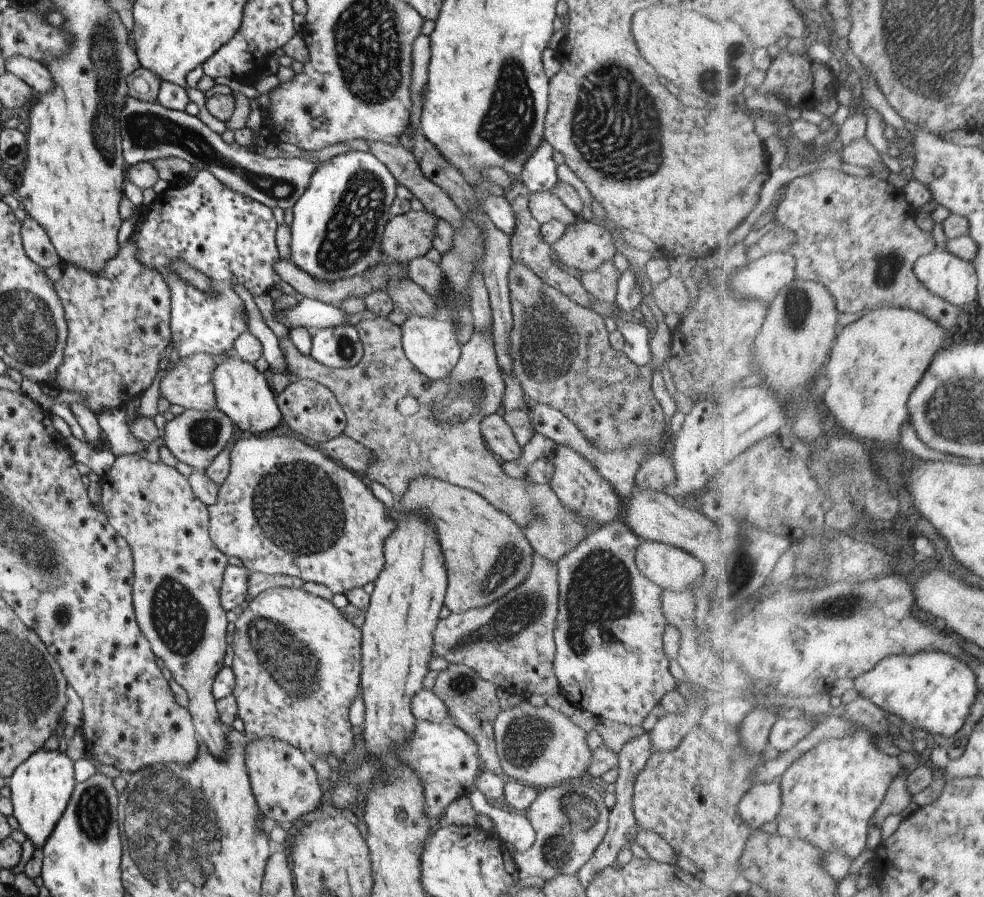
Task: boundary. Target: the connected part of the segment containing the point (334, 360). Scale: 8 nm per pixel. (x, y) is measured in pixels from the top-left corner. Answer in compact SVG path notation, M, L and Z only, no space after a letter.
M355 326L322 328L311 337L309 355L327 369L351 368L362 355L362 344Z

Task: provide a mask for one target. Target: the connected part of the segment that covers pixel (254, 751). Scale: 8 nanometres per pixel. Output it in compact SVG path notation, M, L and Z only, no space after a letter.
M260 738L248 742L244 763L254 801L263 816L275 820L286 830L297 818L306 820L304 814L318 811L324 787L316 777L307 754L283 741Z

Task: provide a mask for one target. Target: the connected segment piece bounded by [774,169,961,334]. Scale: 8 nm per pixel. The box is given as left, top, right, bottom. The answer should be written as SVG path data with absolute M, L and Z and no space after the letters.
M819 169L812 173L803 174L801 177L797 177L788 183L788 189L784 194L781 201L778 201L774 205L776 223L783 225L795 236L795 244L791 246L791 252L796 258L796 278L804 281L822 281L827 285L827 288L833 293L836 298L836 304L840 312L857 312L860 310L873 310L881 307L909 307L921 312L924 312L927 316L930 316L936 322L940 322L950 334L957 330L957 322L959 322L959 316L961 316L961 307L951 304L945 299L935 296L928 288L923 286L923 283L919 280L916 272L914 271L914 264L917 259L920 259L923 255L933 252L935 248L935 240L931 233L924 232L917 226L915 222L915 209L907 202L905 198L905 192L896 188L887 182L885 179L879 177L869 176L858 177L851 174L846 174L840 170L833 169Z

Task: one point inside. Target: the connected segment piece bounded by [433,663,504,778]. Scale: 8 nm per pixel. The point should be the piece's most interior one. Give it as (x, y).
(471, 703)

